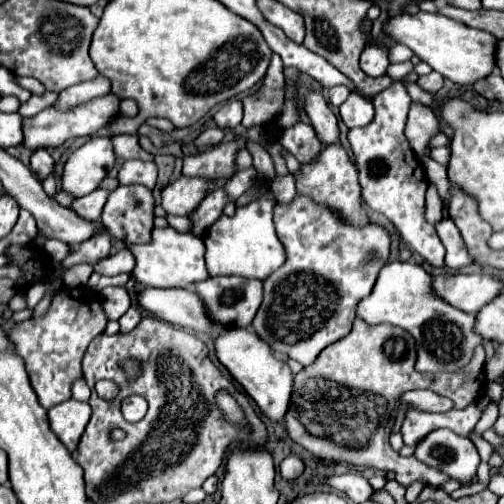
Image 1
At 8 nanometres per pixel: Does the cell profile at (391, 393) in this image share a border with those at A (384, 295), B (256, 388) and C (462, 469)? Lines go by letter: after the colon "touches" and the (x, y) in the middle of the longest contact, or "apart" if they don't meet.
A: touches (416, 346)
B: touches (290, 399)
C: touches (431, 466)

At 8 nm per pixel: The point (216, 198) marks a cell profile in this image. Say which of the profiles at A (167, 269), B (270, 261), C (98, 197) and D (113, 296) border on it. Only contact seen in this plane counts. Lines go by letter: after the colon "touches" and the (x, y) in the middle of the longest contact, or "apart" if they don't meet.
A: touches (196, 234)
B: touches (212, 224)
C: apart
D: apart

